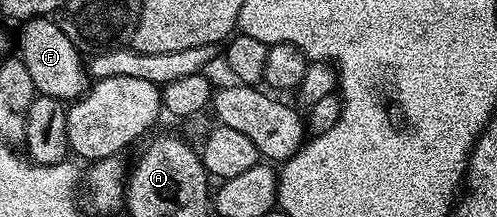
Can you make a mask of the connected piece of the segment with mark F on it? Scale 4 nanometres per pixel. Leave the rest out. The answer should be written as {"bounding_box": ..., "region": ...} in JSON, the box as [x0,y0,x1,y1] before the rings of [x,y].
{"bounding_box":[18,17,88,101],"region":[[[50,17],[25,20],[21,27],[22,36],[18,39],[22,46],[20,57],[24,65],[28,65],[28,73],[32,73],[39,95],[73,101],[83,94],[88,87],[88,67],[83,52],[78,51],[68,37],[64,37],[64,29],[60,29],[60,25]]]}

